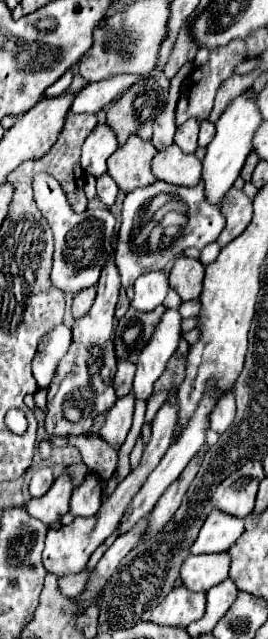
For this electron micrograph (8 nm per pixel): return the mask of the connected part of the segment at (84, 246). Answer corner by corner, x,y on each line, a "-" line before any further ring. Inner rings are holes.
39,173
33,181
35,201
41,215
47,219
49,227
53,229
55,239
55,253
53,253
53,269
51,269
51,287
63,291
65,295
77,295
83,289
95,287
103,265
113,253
113,239
115,239
115,217
109,209
87,209
83,213
73,213
61,185
45,173

